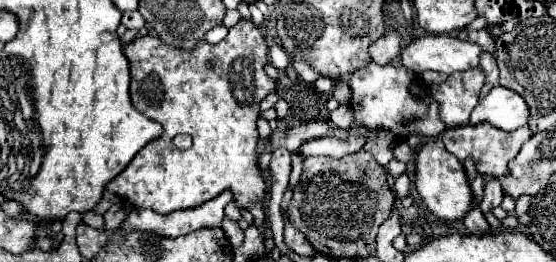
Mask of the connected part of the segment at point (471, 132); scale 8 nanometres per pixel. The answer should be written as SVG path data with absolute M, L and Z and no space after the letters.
M479 124L479 126L455 126L455 128L447 128L443 134L441 134L441 140L447 148L447 152L451 152L453 156L457 156L461 162L471 158L475 162L475 168L481 176L493 176L493 178L499 178L503 174L507 174L507 164L509 160L513 160L523 142L531 136L529 128L523 126L523 128L517 128L513 132L503 132L503 130L495 130L487 124Z

